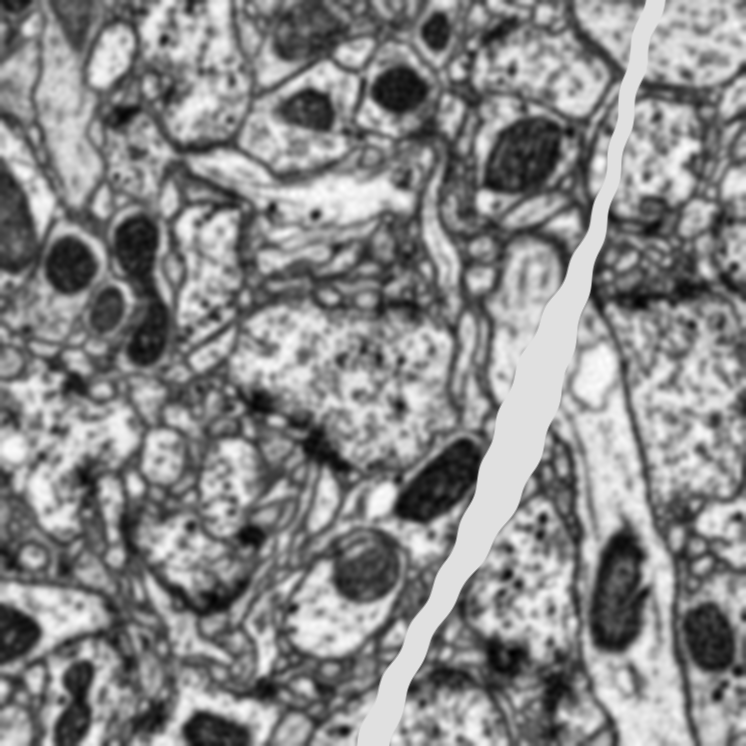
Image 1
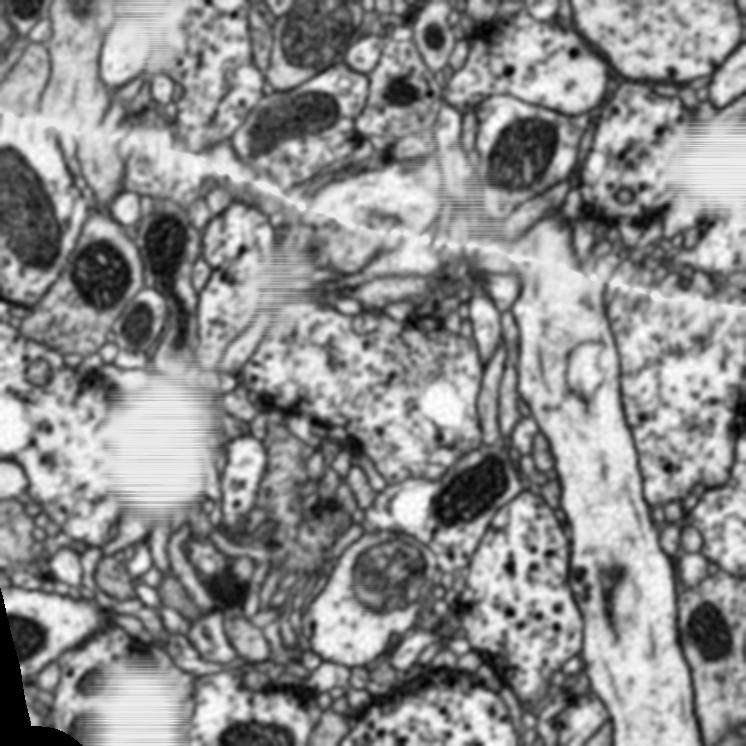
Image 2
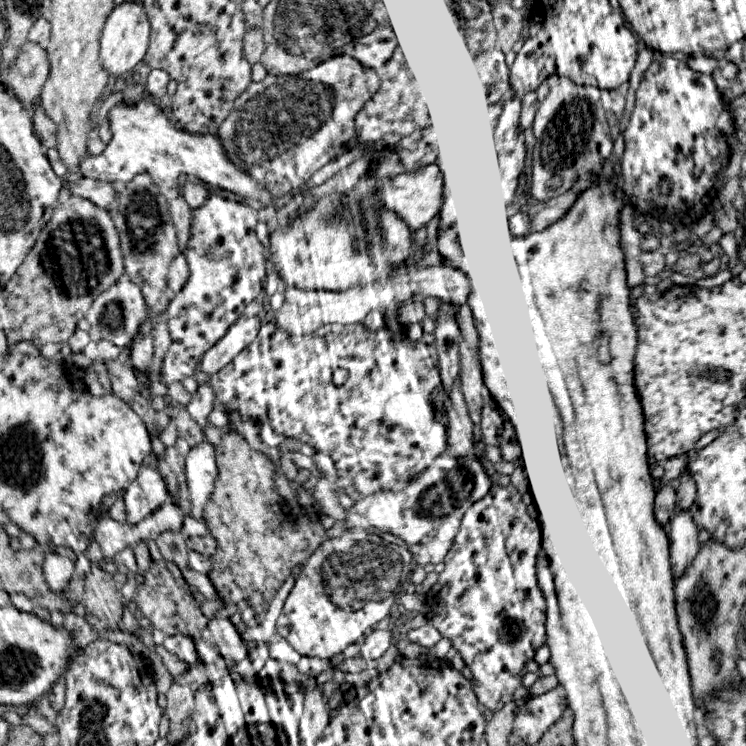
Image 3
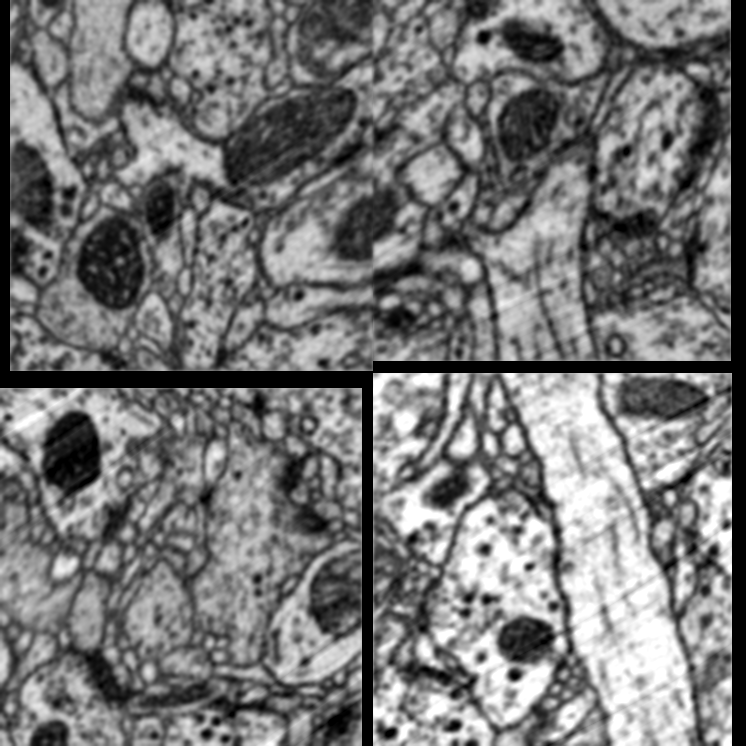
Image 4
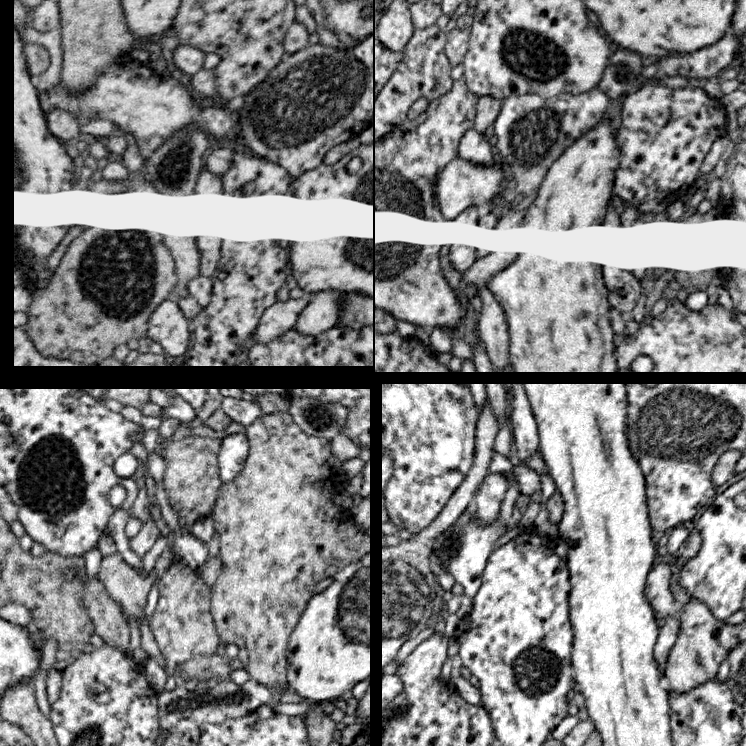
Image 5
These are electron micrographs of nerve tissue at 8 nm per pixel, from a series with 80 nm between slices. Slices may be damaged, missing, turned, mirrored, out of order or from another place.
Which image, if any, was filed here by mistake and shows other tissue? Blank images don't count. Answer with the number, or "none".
none

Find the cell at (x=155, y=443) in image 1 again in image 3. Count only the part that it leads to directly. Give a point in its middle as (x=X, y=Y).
(x=152, y=491)

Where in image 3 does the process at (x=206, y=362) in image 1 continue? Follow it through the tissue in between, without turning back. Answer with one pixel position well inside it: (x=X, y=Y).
(x=240, y=336)

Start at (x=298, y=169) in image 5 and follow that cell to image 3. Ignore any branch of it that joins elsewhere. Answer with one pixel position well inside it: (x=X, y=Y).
(x=281, y=131)

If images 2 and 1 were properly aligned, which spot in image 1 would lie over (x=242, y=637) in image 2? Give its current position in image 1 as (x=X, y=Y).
(x=215, y=629)

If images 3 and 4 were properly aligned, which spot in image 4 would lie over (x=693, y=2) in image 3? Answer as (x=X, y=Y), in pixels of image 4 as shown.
(x=678, y=3)

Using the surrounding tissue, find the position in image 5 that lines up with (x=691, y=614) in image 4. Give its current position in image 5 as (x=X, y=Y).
(x=675, y=650)

